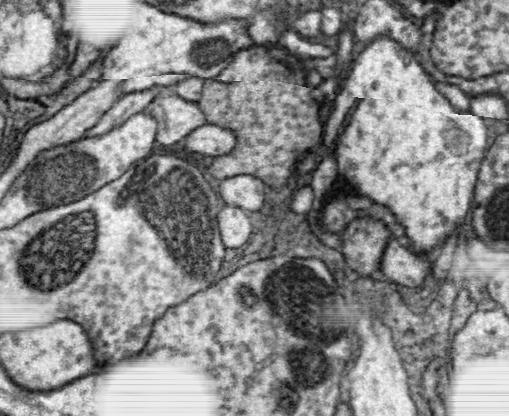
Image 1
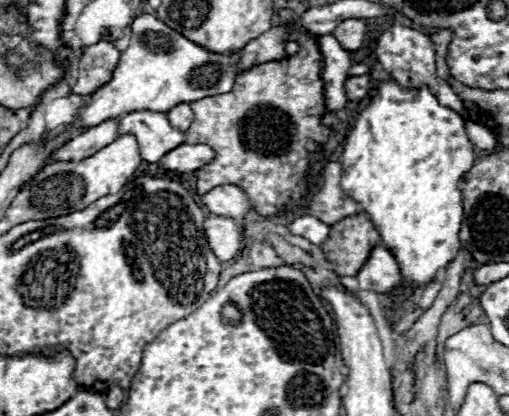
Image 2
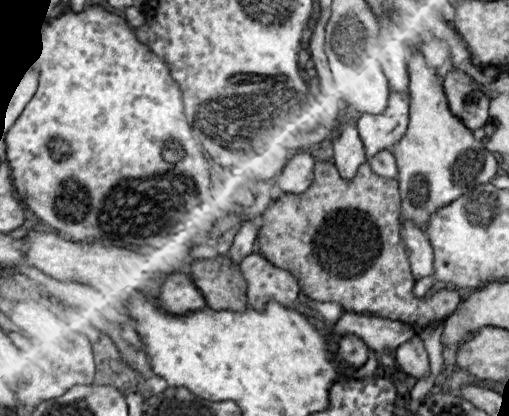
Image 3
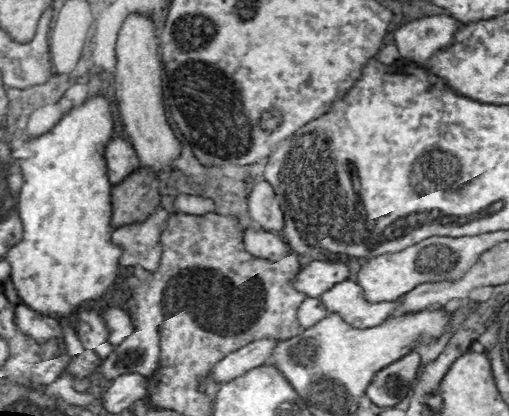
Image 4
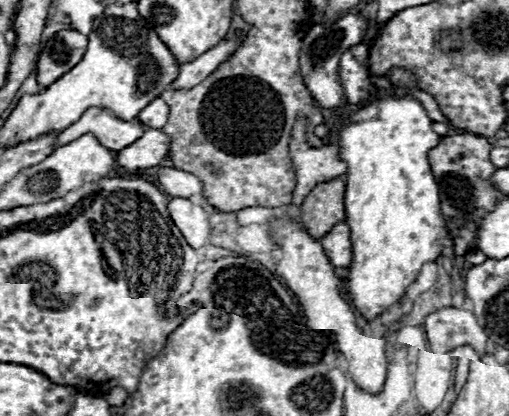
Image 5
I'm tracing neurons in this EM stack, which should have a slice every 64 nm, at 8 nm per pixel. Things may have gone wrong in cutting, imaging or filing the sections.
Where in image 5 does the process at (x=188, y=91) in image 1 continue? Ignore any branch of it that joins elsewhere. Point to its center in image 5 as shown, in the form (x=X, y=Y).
(x=157, y=113)

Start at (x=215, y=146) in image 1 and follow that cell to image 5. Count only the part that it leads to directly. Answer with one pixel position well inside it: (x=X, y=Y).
(x=152, y=148)

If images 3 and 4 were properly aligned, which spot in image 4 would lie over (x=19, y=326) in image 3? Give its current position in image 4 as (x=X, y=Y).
(x=60, y=12)

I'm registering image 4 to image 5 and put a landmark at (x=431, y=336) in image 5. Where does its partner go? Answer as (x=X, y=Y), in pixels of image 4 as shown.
(x=44, y=61)

